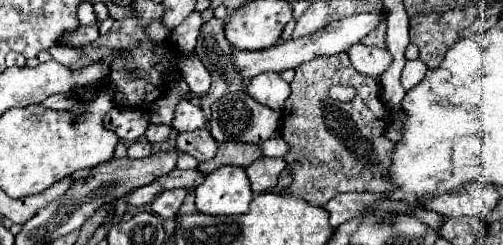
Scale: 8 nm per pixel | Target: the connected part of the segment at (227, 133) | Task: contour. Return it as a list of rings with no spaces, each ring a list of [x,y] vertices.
[[[231,92],[219,98],[211,106],[211,122],[209,130],[217,142],[253,142],[261,144],[281,130],[281,110],[271,110],[263,104],[257,104],[247,92]]]

